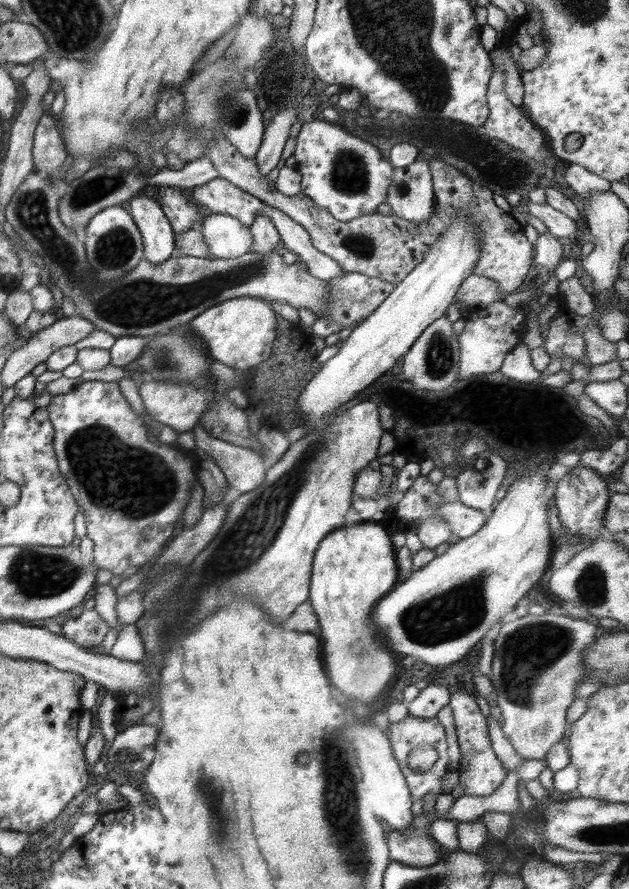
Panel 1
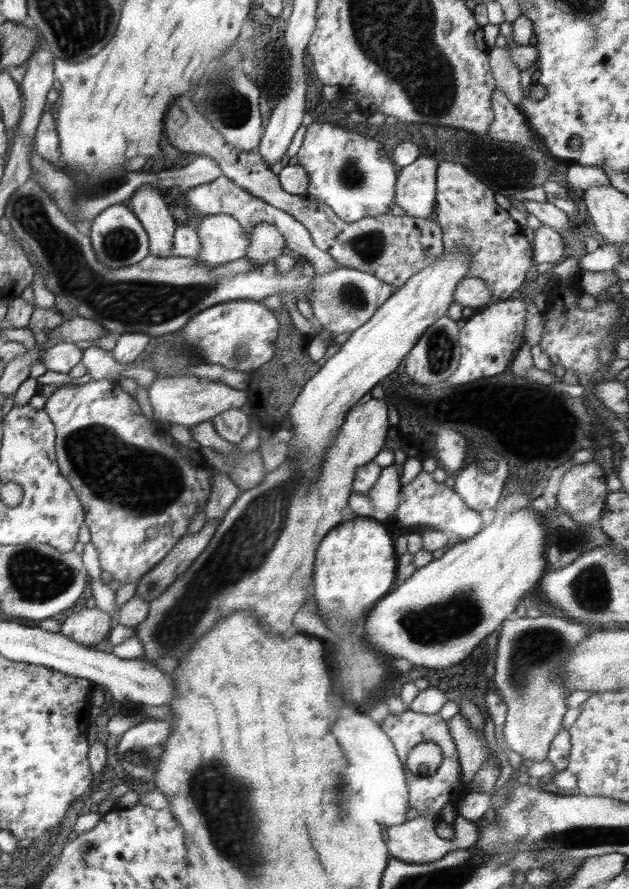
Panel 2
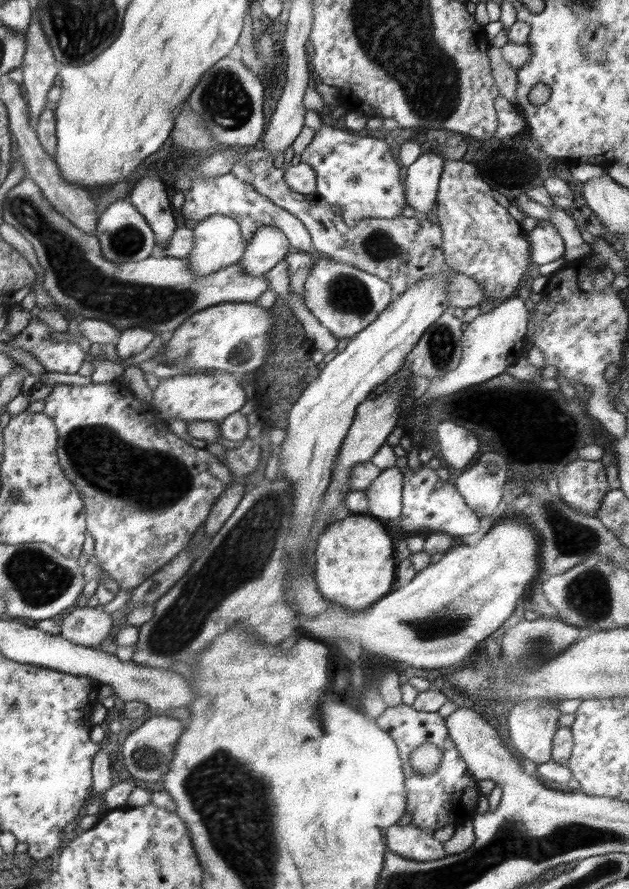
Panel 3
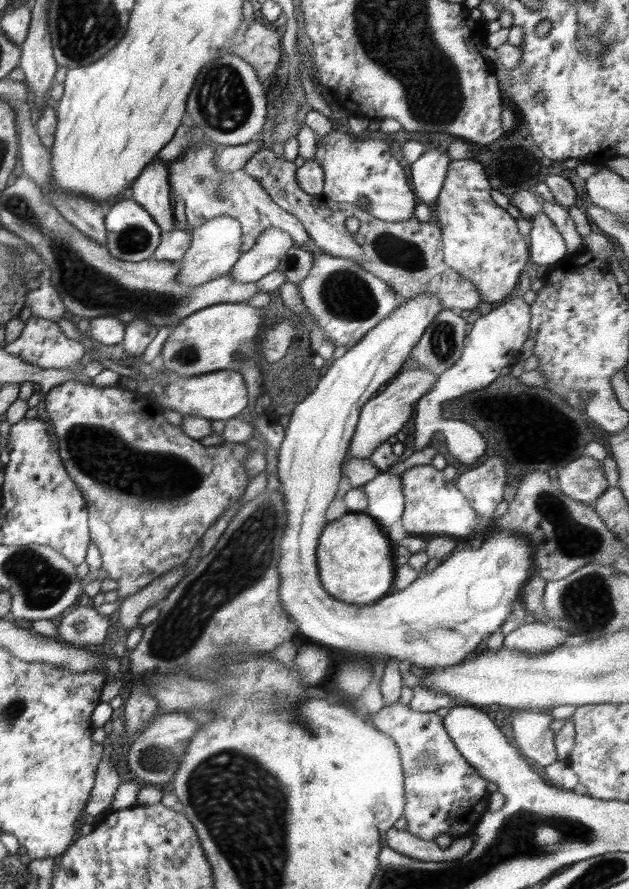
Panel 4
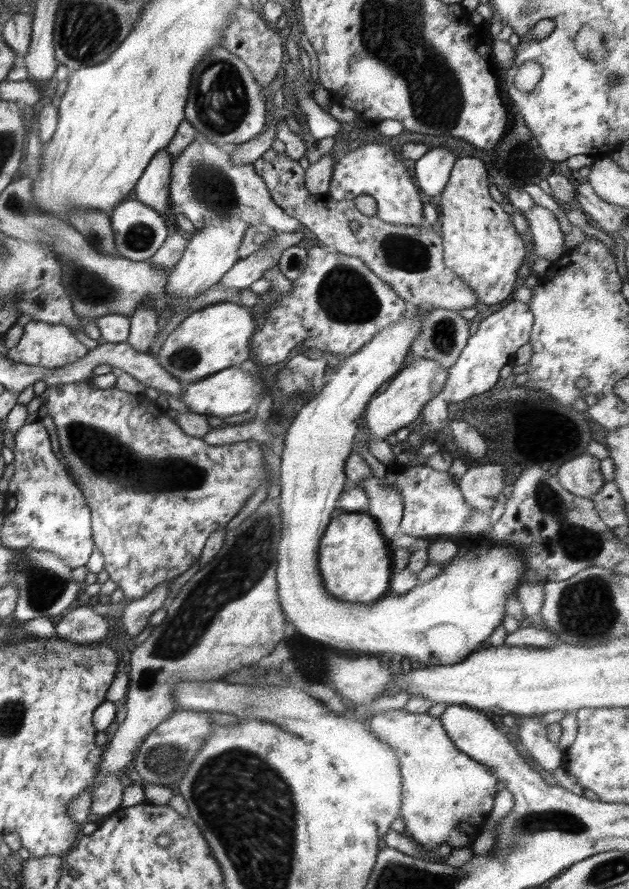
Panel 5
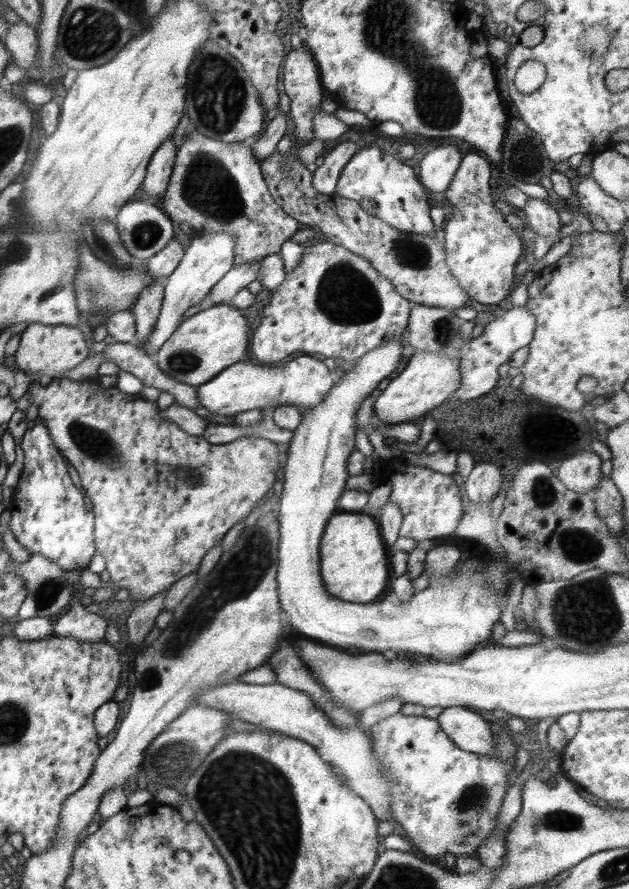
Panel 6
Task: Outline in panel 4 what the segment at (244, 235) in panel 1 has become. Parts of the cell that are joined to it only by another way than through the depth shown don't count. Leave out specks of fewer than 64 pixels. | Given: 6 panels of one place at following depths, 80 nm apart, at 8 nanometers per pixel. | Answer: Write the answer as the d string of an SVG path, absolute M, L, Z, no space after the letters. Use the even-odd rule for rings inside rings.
M217 216L207 220L191 232L191 245L184 257L178 262L178 281L188 287L208 283L217 277L228 275L242 254L242 227L231 216Z

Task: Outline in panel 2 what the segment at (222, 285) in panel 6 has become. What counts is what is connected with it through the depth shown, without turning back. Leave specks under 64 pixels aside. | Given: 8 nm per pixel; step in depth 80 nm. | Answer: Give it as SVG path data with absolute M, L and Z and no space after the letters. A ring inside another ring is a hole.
M260 222L249 234L249 245L246 258L254 265L266 265L282 256L286 248L283 234L268 222Z

